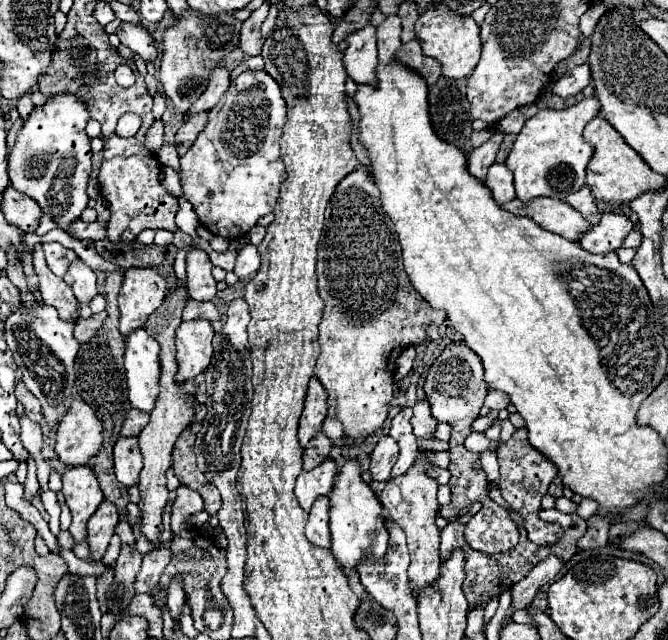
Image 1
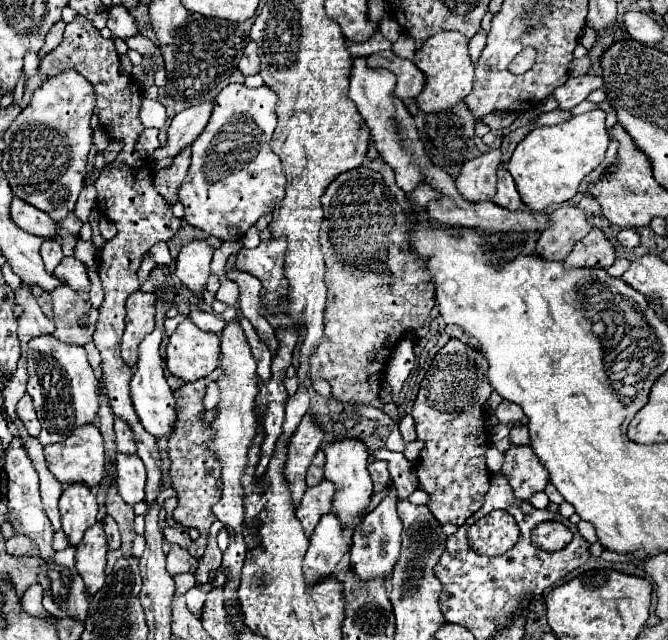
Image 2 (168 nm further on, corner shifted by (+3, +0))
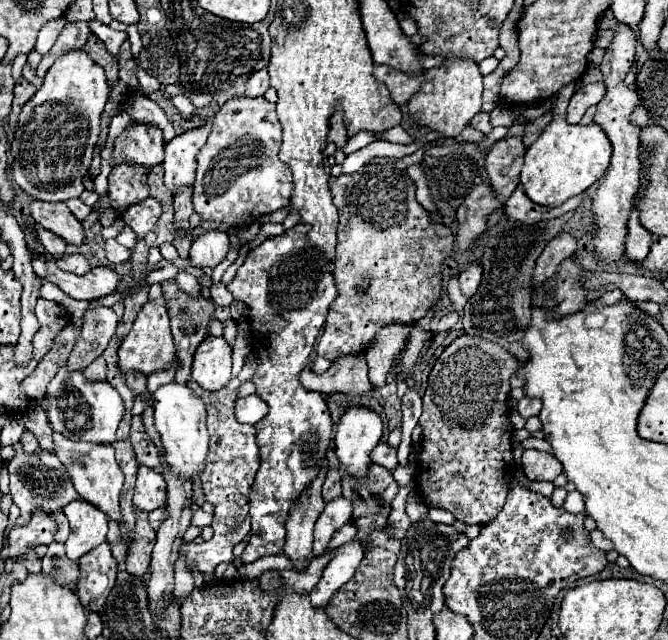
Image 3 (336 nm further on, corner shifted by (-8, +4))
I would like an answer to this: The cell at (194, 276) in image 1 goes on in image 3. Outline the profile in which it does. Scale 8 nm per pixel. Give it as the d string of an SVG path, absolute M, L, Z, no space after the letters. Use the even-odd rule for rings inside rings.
M211 230L197 236L189 250L189 262L197 270L215 268L229 252L229 238L221 230Z

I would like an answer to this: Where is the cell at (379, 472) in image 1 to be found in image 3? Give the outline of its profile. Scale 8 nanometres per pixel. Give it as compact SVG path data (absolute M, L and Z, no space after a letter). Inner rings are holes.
M373 464L371 476L361 482L355 482L343 474L343 496L353 502L353 522L359 528L355 540L363 542L367 532L381 530L387 524L397 490L399 484L395 482L393 474L379 464Z

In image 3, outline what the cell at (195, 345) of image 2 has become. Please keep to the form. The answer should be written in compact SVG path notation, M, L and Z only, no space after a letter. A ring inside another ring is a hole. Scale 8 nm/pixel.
M207 336L193 354L191 378L205 390L221 390L231 378L231 346L223 336Z

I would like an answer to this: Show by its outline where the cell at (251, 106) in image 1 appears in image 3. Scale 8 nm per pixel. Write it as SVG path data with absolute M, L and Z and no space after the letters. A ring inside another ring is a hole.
M265 96L227 100L213 118L213 130L197 156L193 208L205 222L225 222L235 230L251 226L259 216L289 204L293 190L291 170L277 156L281 124L275 104Z

